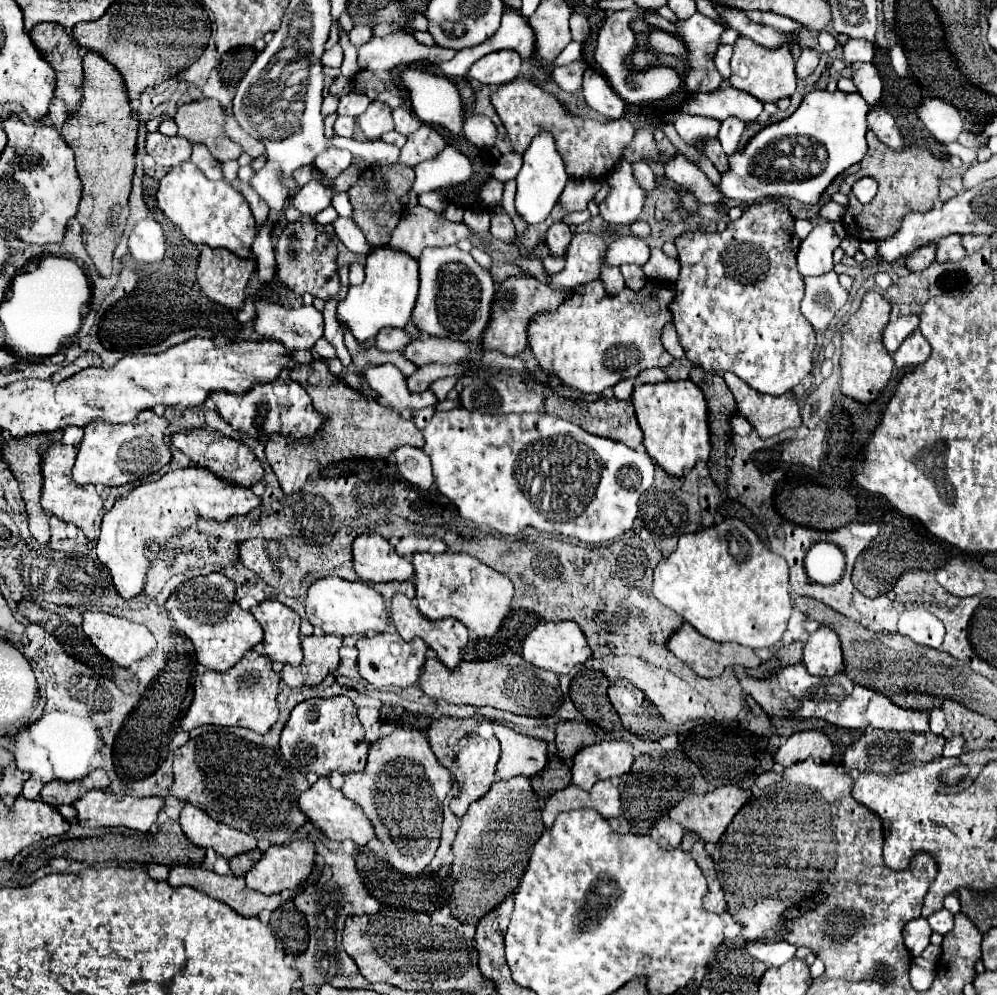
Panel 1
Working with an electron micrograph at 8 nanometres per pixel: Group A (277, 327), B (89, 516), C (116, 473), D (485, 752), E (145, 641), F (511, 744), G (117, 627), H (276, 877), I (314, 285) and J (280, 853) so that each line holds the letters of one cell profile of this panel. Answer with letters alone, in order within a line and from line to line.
A
B
C
D
E G
F
H J
I

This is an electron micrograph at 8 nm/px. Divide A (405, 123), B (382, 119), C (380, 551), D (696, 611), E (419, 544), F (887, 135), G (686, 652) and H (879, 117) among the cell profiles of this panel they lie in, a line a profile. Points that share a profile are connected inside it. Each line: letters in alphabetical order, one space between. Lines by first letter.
A
B
C
D
E
F H
G

